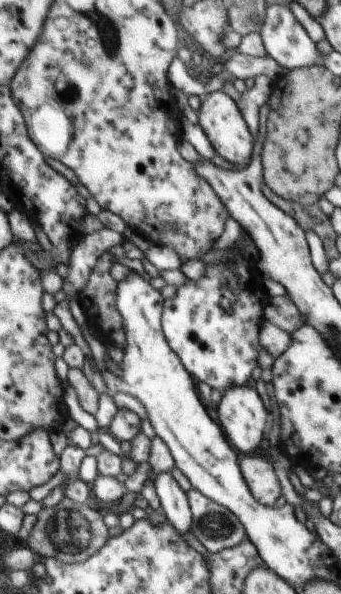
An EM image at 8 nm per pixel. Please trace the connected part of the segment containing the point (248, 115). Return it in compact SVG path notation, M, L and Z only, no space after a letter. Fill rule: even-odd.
M265 74L257 76L254 79L253 88L245 90L241 94L241 101L238 103L239 112L251 132L253 142L256 142L259 133L259 112L263 104L268 103L271 96L271 86L273 80L269 79Z

